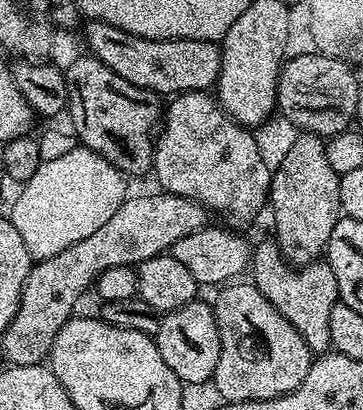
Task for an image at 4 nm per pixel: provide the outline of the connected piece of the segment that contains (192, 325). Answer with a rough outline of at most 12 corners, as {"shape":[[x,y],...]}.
{"shape":[[211,306],[167,312],[154,336],[180,382],[208,383],[220,338]]}

